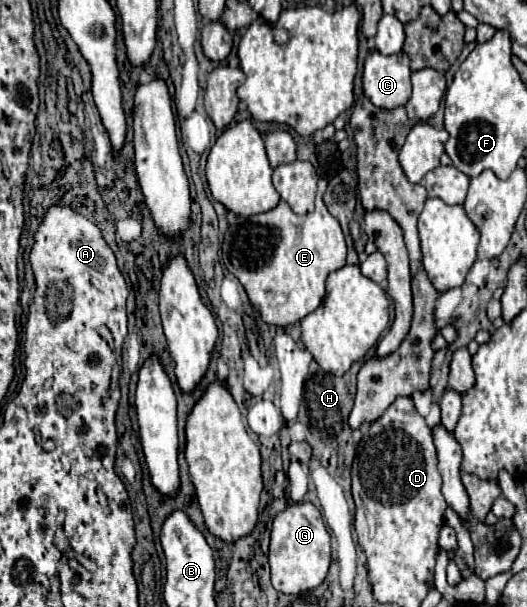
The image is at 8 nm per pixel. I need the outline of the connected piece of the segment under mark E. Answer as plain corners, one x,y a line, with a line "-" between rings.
322,193
316,197
316,209
306,215
296,215
286,201
280,201
274,209
250,217
236,217
234,225
224,235
222,261
226,269
242,283
250,303
260,311
268,325
292,325
312,313
324,299
326,277
346,265
346,243
340,223
330,215
322,201

